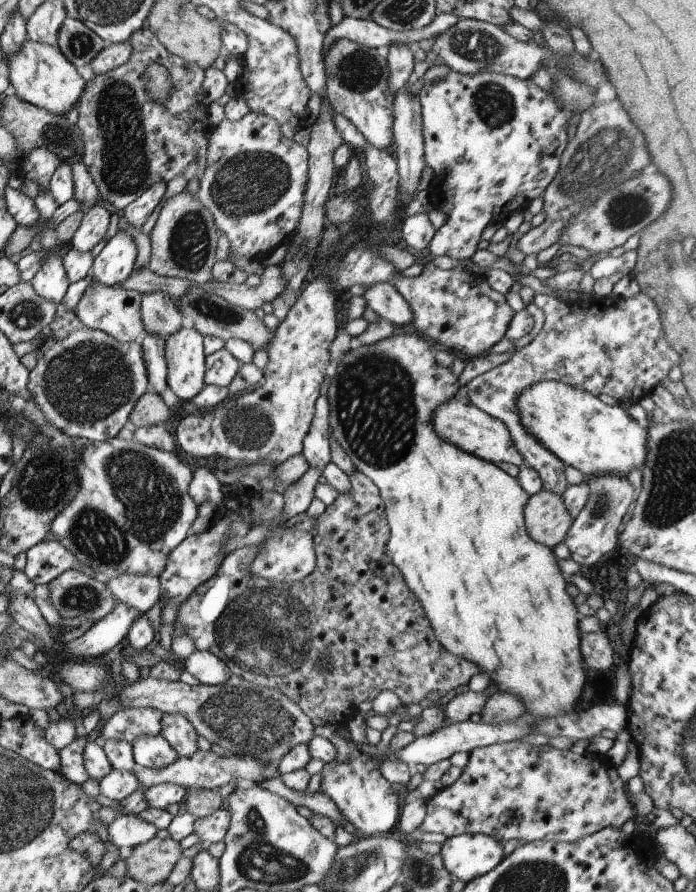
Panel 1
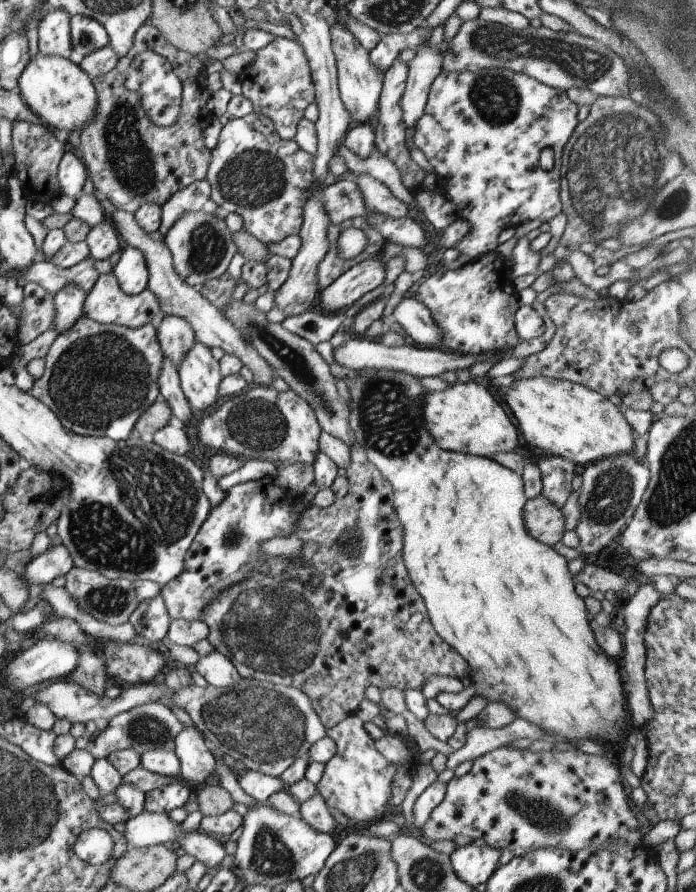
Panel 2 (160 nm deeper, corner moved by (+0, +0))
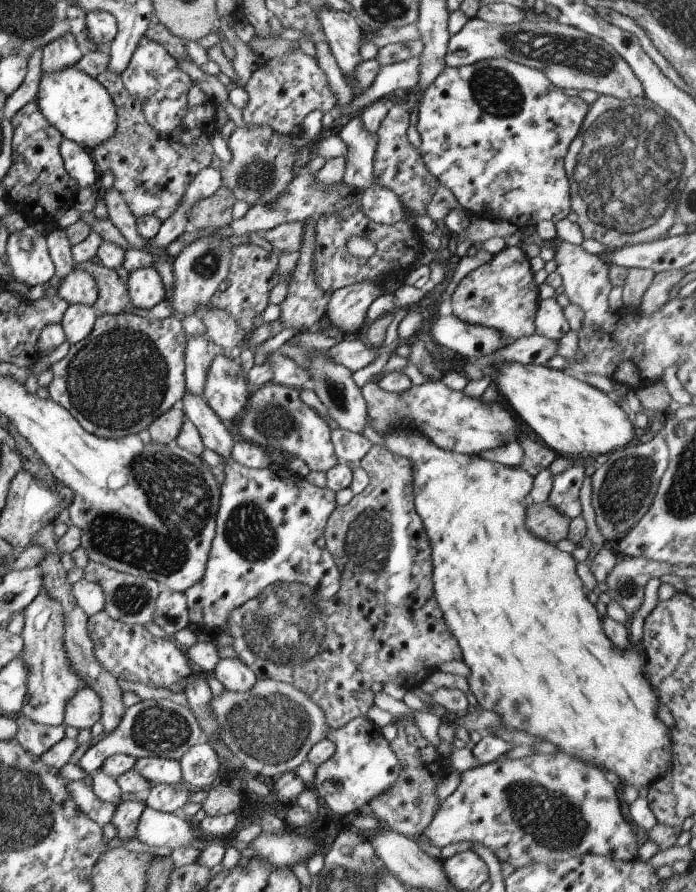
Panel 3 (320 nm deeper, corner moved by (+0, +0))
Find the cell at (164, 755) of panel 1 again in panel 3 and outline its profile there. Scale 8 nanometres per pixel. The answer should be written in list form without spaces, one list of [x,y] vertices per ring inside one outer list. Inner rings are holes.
[[[159,757],[135,759],[132,769],[153,785],[175,784],[182,782],[179,761]]]

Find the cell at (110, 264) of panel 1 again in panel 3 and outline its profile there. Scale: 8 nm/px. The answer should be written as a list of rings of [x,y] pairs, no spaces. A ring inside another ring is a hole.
[[[153,267],[137,269],[128,274],[127,290],[130,304],[137,308],[153,308],[165,300],[166,290]]]

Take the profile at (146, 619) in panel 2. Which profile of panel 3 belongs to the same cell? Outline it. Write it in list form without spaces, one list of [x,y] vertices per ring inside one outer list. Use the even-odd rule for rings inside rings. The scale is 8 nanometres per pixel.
[[[161,589],[154,604],[152,622],[165,630],[166,637],[175,634],[181,628],[190,626],[186,598],[183,593]]]

